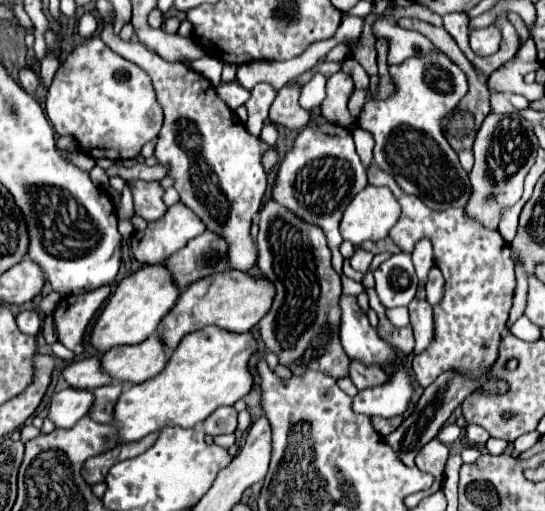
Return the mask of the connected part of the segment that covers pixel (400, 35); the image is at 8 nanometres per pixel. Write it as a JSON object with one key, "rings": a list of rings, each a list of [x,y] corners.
{"rings":[[[377,19],[373,23],[373,33],[377,39],[389,39],[389,65],[399,65],[407,57],[427,55],[433,51],[433,43],[427,37],[423,37],[417,31],[401,29],[397,23],[389,19]]]}

